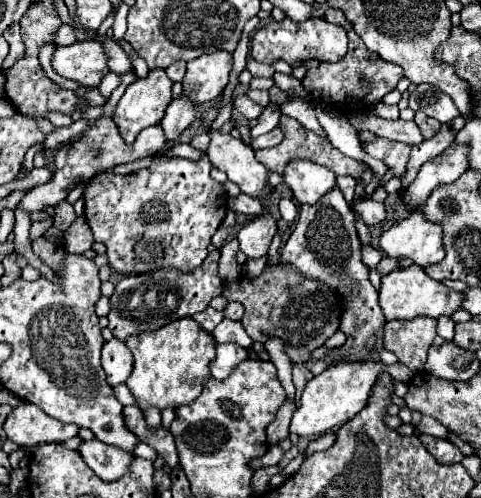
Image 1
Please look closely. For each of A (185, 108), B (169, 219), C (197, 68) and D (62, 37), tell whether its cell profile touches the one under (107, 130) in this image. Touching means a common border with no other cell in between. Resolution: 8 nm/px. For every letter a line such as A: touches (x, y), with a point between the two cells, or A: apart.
A: touches (162, 132)
B: touches (96, 175)
C: apart
D: apart

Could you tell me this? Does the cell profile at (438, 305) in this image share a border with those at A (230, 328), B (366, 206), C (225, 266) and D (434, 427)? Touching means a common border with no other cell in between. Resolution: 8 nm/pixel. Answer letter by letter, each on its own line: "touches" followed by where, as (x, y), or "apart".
A: apart
B: apart
C: apart
D: apart

